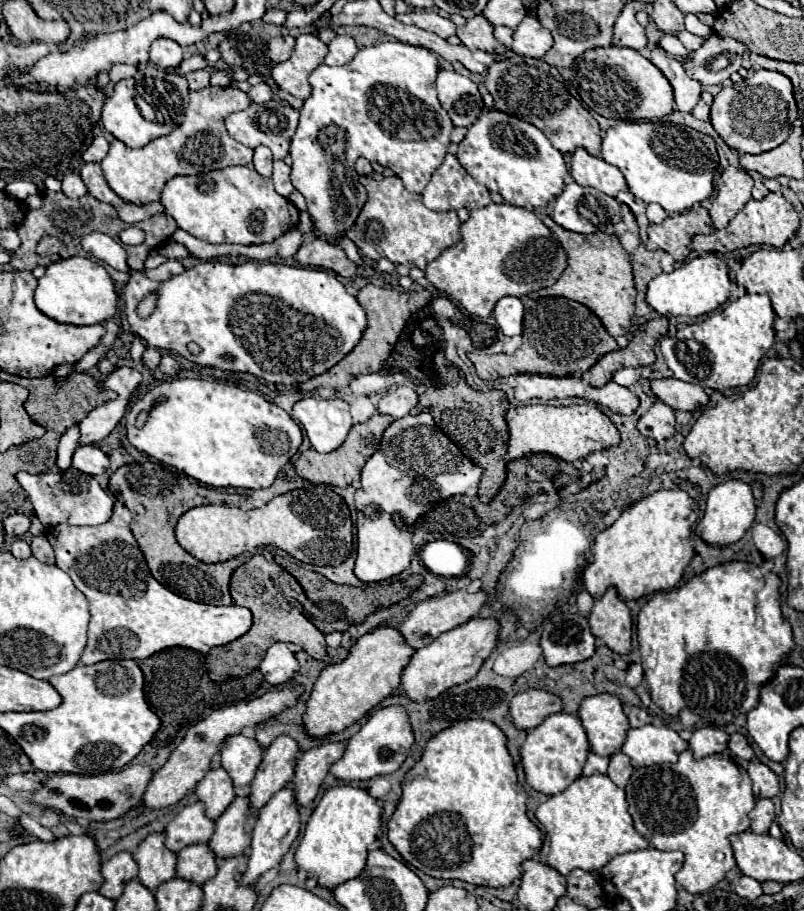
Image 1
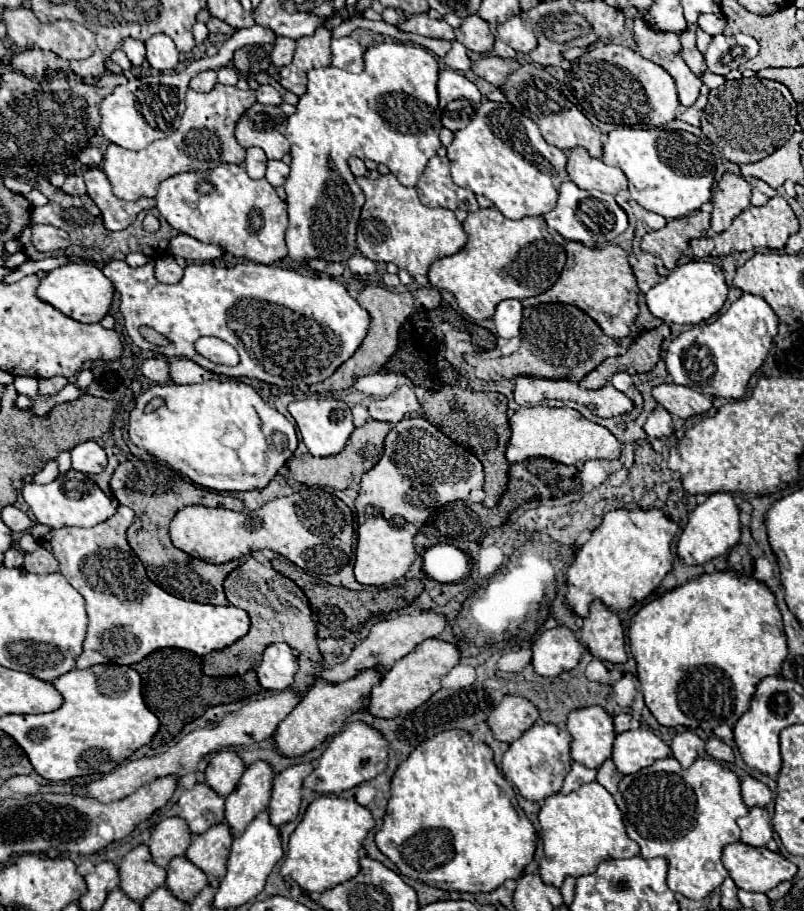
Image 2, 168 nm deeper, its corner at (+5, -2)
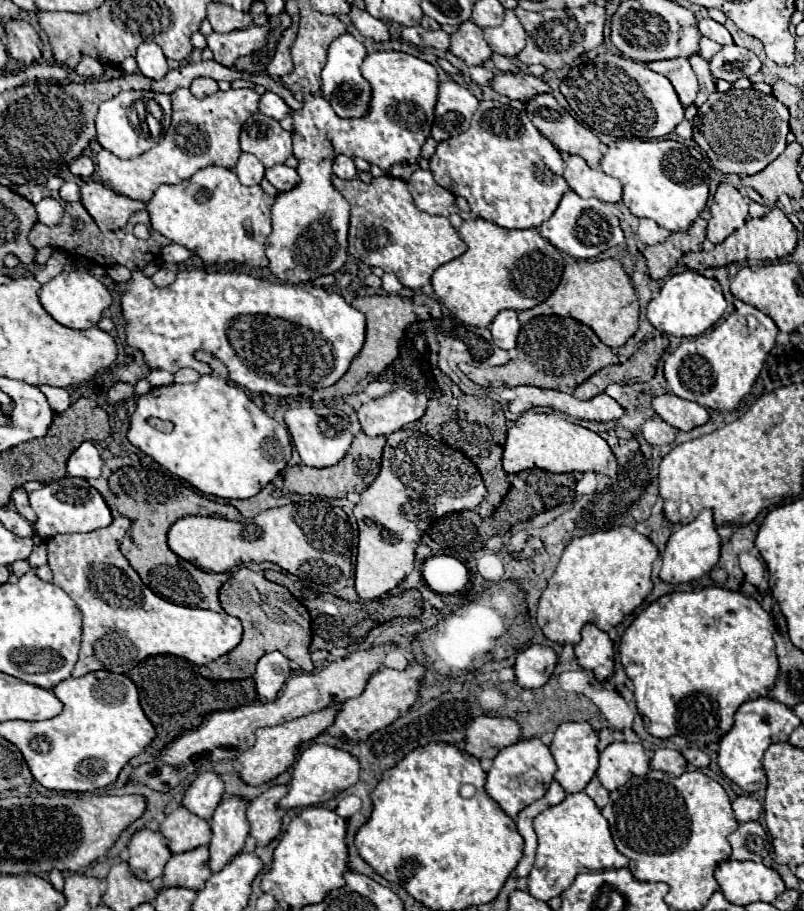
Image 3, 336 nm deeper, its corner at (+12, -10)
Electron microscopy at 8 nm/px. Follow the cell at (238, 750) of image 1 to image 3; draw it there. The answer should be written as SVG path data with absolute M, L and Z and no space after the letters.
M200 772L190 788L184 792L182 806L188 808L194 816L210 820L216 806L220 804L224 794L222 778L214 772Z

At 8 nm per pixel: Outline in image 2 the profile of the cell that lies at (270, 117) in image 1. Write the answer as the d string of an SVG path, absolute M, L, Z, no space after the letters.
M253 104L235 124L235 138L243 148L259 146L269 160L281 160L289 152L285 138L287 116L279 106Z

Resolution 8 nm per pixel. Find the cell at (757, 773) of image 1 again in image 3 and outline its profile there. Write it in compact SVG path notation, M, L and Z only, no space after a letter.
M738 796L734 802L732 802L732 808L734 808L734 818L742 824L742 822L758 822L760 820L760 812L762 812L762 804L758 800L754 800L752 796Z

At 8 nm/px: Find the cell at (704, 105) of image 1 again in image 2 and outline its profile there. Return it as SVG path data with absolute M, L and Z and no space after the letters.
M699 96L699 98L697 98L697 102L695 102L691 108L687 108L685 112L681 112L681 116L679 116L679 118L681 118L683 122L687 122L687 124L699 126L699 116L701 116L701 112L703 112L705 104L707 104L707 98L705 98L705 96Z

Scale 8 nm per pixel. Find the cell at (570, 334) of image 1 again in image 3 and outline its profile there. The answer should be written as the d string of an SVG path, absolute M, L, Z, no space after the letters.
M540 316L532 318L528 324L522 324L518 336L518 356L504 366L496 368L476 368L462 364L460 370L480 386L520 386L532 384L538 388L552 388L566 394L572 394L578 384L588 380L592 374L602 370L608 364L618 364L618 356L600 342L592 328L580 324L574 318L560 316Z

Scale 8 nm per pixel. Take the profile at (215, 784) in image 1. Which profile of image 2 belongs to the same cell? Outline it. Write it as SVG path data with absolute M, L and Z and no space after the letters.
M201 782L195 788L185 790L179 798L181 818L187 820L189 830L193 834L201 834L211 826L223 822L225 812L225 798L219 796L209 784Z

